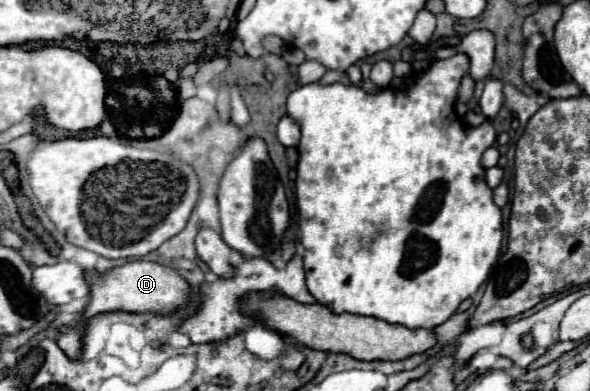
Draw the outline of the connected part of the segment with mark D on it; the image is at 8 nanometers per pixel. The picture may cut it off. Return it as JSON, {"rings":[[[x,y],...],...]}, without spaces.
{"rings":[[[130,260],[122,266],[116,266],[104,274],[96,270],[86,270],[86,280],[90,284],[90,302],[84,308],[82,320],[76,326],[70,326],[66,332],[58,336],[58,346],[70,356],[76,358],[80,354],[80,334],[84,334],[84,322],[92,314],[100,314],[104,310],[126,310],[126,312],[156,312],[156,314],[168,314],[176,306],[182,306],[188,302],[188,284],[186,280],[174,272],[168,266],[156,264],[156,262],[142,262],[142,260]]]}

